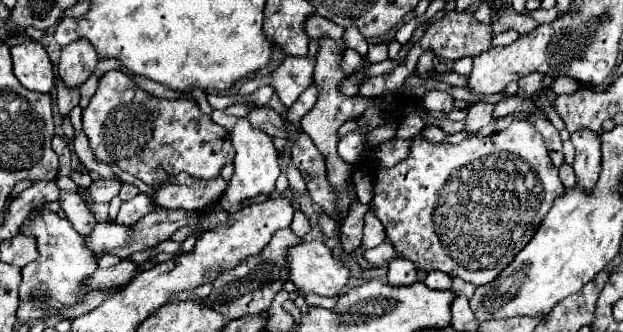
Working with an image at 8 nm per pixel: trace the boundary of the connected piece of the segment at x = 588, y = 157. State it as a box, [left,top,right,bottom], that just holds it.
[572,130,602,192]

